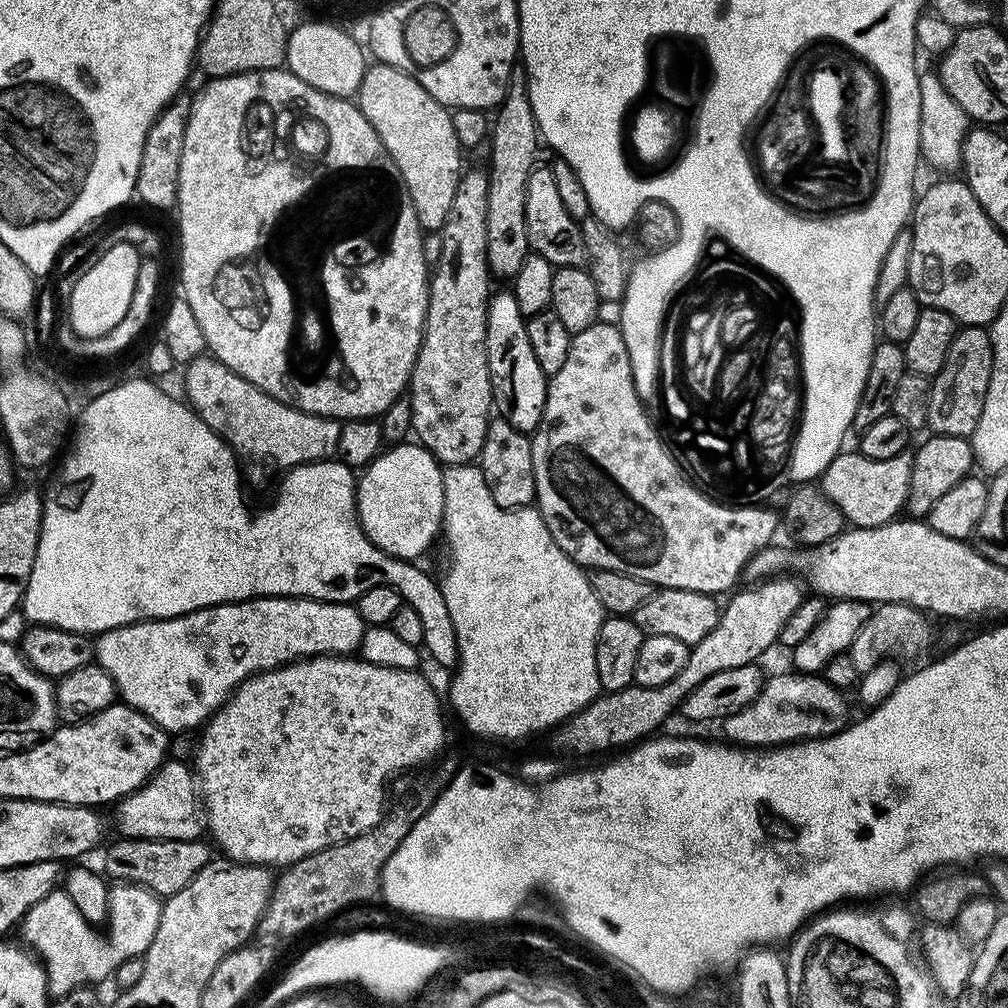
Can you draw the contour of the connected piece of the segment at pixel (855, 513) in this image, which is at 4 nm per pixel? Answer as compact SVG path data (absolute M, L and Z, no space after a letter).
M859 450L844 451L837 451L828 469L822 473L822 492L828 497L829 505L841 517L844 515L849 525L858 528L882 526L897 519L908 502L908 491L912 485L912 456L905 451L894 458L875 460L866 458Z

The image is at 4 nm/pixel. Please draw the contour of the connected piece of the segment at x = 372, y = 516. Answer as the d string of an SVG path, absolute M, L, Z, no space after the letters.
M397 443L388 448L389 452L381 451L363 469L364 477L359 477L356 490L356 513L374 547L398 560L415 561L438 536L437 521L444 515L444 497L428 497L428 467L434 464L434 457L419 443L408 443Z

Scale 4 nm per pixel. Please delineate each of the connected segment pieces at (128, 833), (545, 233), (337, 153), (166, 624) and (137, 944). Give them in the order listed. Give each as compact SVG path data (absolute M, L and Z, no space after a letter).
M165 759L150 779L115 805L119 835L137 840L198 840L206 828L202 793L193 769L185 761Z
M551 167L533 168L526 182L526 234L529 249L535 255L546 258L556 268L585 267L588 254L581 225L566 214L566 206L562 206L562 197L558 194Z
M279 67L279 68L271 68L271 69L270 69L270 70L262 70L262 71L261 71L261 72L243 72L243 73L242 73L242 74L238 74L238 75L237 75L237 76L221 76L221 77L219 77L219 78L212 78L212 79L209 79L209 80L208 80L208 81L207 81L207 83L208 83L208 85L206 85L206 86L205 86L205 88L204 88L204 89L202 89L202 90L201 90L201 92L200 92L200 93L198 93L198 94L197 94L197 96L196 96L196 101L195 101L195 100L194 100L194 99L193 99L193 100L192 100L192 101L191 101L191 104L190 104L190 107L189 107L189 109L188 109L188 121L187 121L187 122L186 122L186 136L185 136L185 138L184 138L184 141L183 141L183 142L182 142L182 160L181 160L181 162L180 162L180 165L179 165L179 166L178 166L178 194L177 194L177 195L176 195L176 202L175 202L175 205L174 205L174 208L175 208L175 211L176 211L176 210L178 210L178 211L180 211L180 284L181 284L181 286L182 286L182 287L184 287L184 290L182 290L182 296L183 296L183 297L184 297L184 299L185 299L185 300L186 300L186 302L188 302L188 303L189 303L189 304L190 304L190 308L191 308L191 309L192 309L192 311L193 311L193 312L194 312L194 316L195 316L195 317L196 317L196 319L197 319L197 320L198 320L198 325L199 325L199 326L201 326L201 328L202 328L202 335L203 335L203 337L204 337L204 339L205 339L205 342L206 342L206 344L207 344L207 351L208 351L208 352L209 352L209 353L211 353L211 355L212 355L212 356L213 356L213 357L215 357L215 359L217 359L217 360L219 360L219 361L220 361L220 363L221 363L221 364L225 364L225 365L226 365L226 366L227 366L227 367L228 367L228 369L230 369L230 370L231 370L231 371L232 371L232 372L233 372L233 373L234 373L234 374L238 374L238 375L239 375L239 376L241 376L241 378L242 378L242 379L243 379L243 380L245 380L245 381L246 381L246 382L250 382L250 383L251 383L251 384L253 384L253 386L255 386L255 388L260 388L260 389L262 389L262 390L263 390L263 391L264 391L264 392L265 392L265 393L266 393L266 394L270 394L270 395L271 395L271 396L274 396L274 397L276 397L276 399L277 399L277 400L283 400L283 401L284 401L284 403L285 403L285 404L290 404L290 405L296 405L296 406L306 406L306 408L307 408L307 411L309 411L309 412L312 412L312 413L314 413L314 415L316 415L316 416L330 416L330 417L332 417L332 419L333 419L333 420L339 420L339 421L341 421L341 422L345 422L345 421L348 421L348 420L367 420L367 419L369 419L369 418L380 418L380 417L382 417L382 416L383 416L383 415L384 415L384 413L385 413L385 412L386 412L386 410L387 410L387 408L388 408L388 407L390 407L390 406L391 406L391 404L392 404L392 403L394 403L394 402L395 402L395 400L396 400L396 399L398 399L398 397L399 397L399 396L400 396L400 395L402 395L402 394L404 394L404 393L405 393L405 392L406 392L406 389L407 389L407 388L408 388L408 387L409 387L409 384L410 384L410 381L411 381L411 378L412 378L412 371L413 371L413 370L414 370L414 366L415 366L415 365L416 365L416 359L417 359L417 358L418 358L418 350L419 350L419 349L420 349L420 343L421 343L421 342L422 342L422 338L423 338L423 337L424 337L424 319L425 319L425 318L426 318L426 310L427 310L427 309L428 309L428 281L429 281L429 279L430 279L430 264L427 264L427 262L426 262L426 261L424 261L424 240L423 240L423 238L422 238L422 237L420 237L420 235L422 235L422 229L421 229L421 226L420 226L420 223L419 223L419 222L418 222L418 214L417 214L417 213L416 213L416 211L415 211L415 210L414 210L414 202L413 202L413 201L412 201L412 199L411 199L411 198L410 198L410 194L409 194L409 193L408 193L408 187L407 187L407 186L406 186L406 185L404 185L404 180L403 180L403 179L402 179L402 177L400 177L400 171L399 171L399 170L398 170L398 166L397 166L397 165L396 165L396 163L394 163L394 162L393 162L393 161L392 161L392 159L391 159L391 158L390 158L390 154L389 154L389 153L388 153L388 151L387 151L387 150L386 150L386 146L385 146L385 145L384 145L384 144L383 144L383 142L381 142L381 140L380 140L380 139L379 139L379 138L378 138L378 134L377 134L377 133L376 133L376 131L375 131L375 130L374 130L374 126L370 126L370 122L369 122L369 121L368 121L368 120L367 120L367 119L366 119L366 118L365 118L365 116L363 116L363 114L361 114L361 113L360 113L360 110L359 110L359 107L357 107L357 105L356 105L356 104L355 104L355 103L353 103L353 101L352 101L352 100L351 100L351 99L348 99L348 98L345 98L345 97L343 97L343 96L331 96L331 95L330 95L330 94L326 94L326 93L325 93L325 92L323 92L323 91L322 91L322 90L318 90L318 89L317 89L317 88L315 88L315 87L314 87L314 86L310 86L310 85L309 85L309 84L307 84L307 83L306 83L306 82L302 82L302 78L298 78L298 77L297 77L297 76L295 76L295 74L293 74L293 72L289 72L289 71L287 71L287 70L285 70L285 69L284 69L284 68L283 68L283 67Z
M258 596L254 600L239 600L233 604L215 604L185 616L175 616L169 620L142 620L139 624L127 624L121 628L111 628L99 633L94 640L94 660L116 683L119 699L128 707L149 716L159 728L169 734L199 729L227 702L229 696L250 677L261 672L271 672L281 664L291 664L293 660L307 660L309 656L346 656L355 653L364 640L366 625L358 614L355 603L335 604L333 600L305 600L298 596Z
M120 886L113 887L110 892L110 903L108 906L108 918L106 929L108 937L99 936L97 929L78 914L78 906L70 902L70 898L63 890L57 890L42 898L42 902L35 904L28 913L24 915L22 923L19 925L18 932L24 935L23 943L29 949L34 950L45 972L48 974L48 990L53 997L65 996L70 990L85 986L99 985L99 980L104 980L113 975L119 964L126 962L135 956L143 957L148 951L150 942L154 942L154 934L158 934L158 922L160 921L160 909L162 907L161 897L149 888L139 886L131 889L132 896L127 896L123 892L125 889Z

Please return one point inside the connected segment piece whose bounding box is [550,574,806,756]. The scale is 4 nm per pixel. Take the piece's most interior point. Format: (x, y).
(751, 622)

